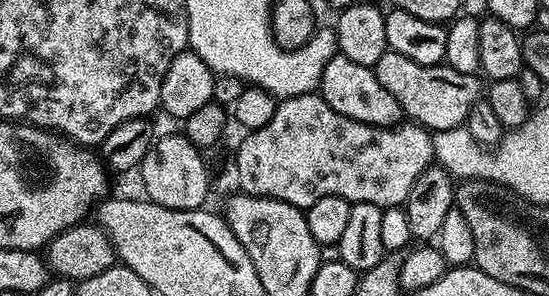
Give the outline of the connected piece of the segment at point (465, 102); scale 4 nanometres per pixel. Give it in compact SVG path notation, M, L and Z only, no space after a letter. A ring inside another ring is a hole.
M386 51L383 59L372 66L372 70L379 83L383 83L383 88L393 96L395 103L399 103L402 114L410 122L433 133L462 128L471 107L475 107L475 103L483 97L483 81L477 73L460 73L444 63L424 65L415 63L415 59L407 59L407 55Z

